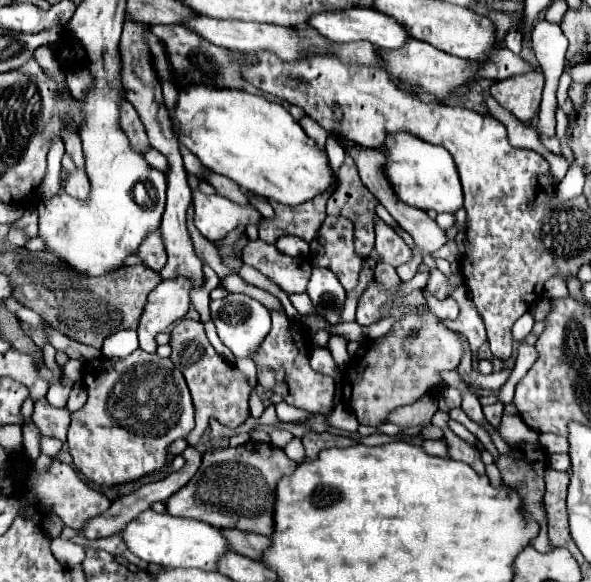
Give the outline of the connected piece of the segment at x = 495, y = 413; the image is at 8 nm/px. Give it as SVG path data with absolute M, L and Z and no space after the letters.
M494 404L494 406L484 406L484 416L486 416L486 420L488 420L494 428L498 428L500 418L502 418L502 406L500 406L500 404Z

